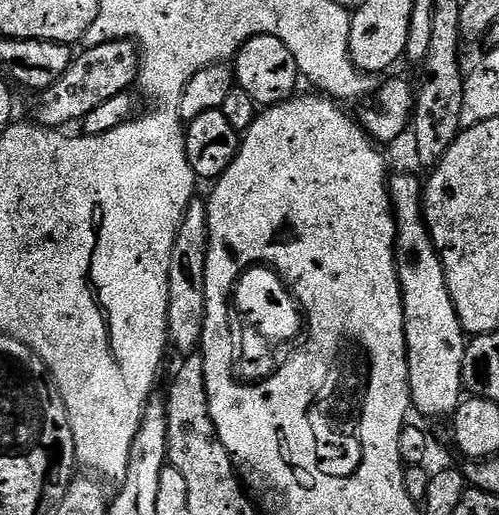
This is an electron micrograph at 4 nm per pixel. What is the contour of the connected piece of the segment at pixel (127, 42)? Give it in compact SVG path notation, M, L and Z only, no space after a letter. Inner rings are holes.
M119 38L106 44L90 46L73 57L70 68L58 76L49 90L39 91L35 121L45 128L64 128L67 122L79 123L98 104L106 104L114 96L123 94L137 85L140 76L140 47L130 38Z

